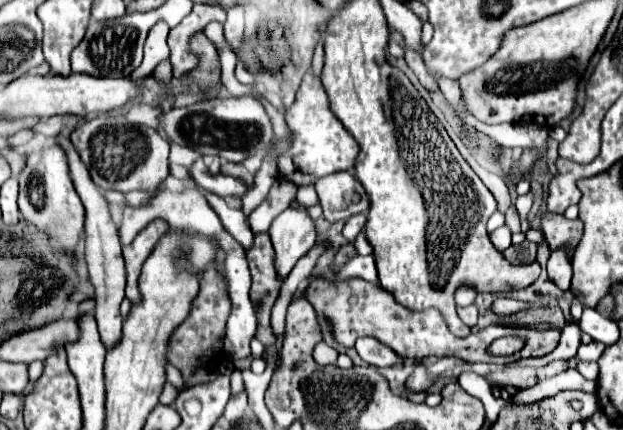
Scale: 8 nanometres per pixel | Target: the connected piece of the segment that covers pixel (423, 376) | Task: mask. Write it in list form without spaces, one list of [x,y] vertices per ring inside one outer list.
[[[418,367],[404,383],[404,389],[406,391],[412,391],[412,393],[420,393],[420,391],[428,391],[432,387],[432,383],[436,381],[436,375],[428,375],[424,367]]]

